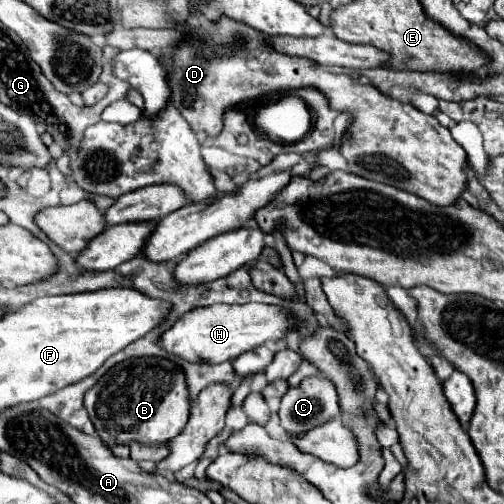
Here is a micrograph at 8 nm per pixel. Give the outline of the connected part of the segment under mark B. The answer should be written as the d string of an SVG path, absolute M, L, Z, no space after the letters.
M157 357L127 359L117 363L85 393L85 409L105 445L129 445L137 441L153 447L169 443L185 427L189 407L191 401L189 393L185 393L181 367L169 359Z

